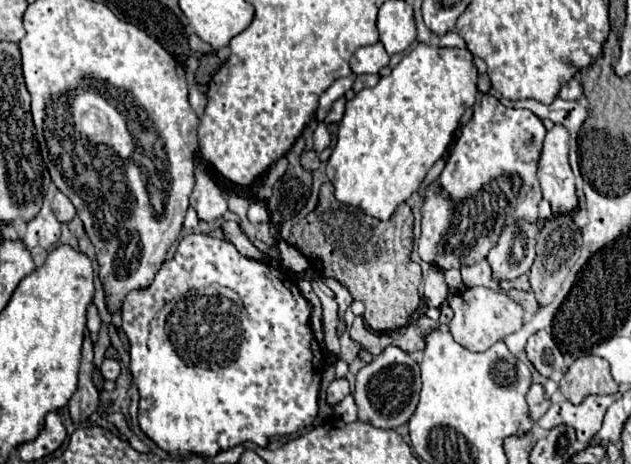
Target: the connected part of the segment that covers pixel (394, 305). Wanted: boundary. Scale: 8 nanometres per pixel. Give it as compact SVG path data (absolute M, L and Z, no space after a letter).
M325 182L321 186L319 206L315 208L315 212L311 212L305 220L301 220L299 224L293 226L297 250L305 258L309 258L311 266L321 276L339 280L351 292L353 300L359 300L365 304L363 320L367 324L367 330L387 332L387 330L395 330L395 328L405 326L409 316L421 304L421 298L417 292L417 286L421 282L421 268L419 268L419 264L413 264L409 258L409 254L413 250L413 212L411 212L411 206L401 204L387 222L381 222L381 220L365 214L363 210L359 210L355 206L349 206L349 204L335 200L333 192L335 192L333 184Z

